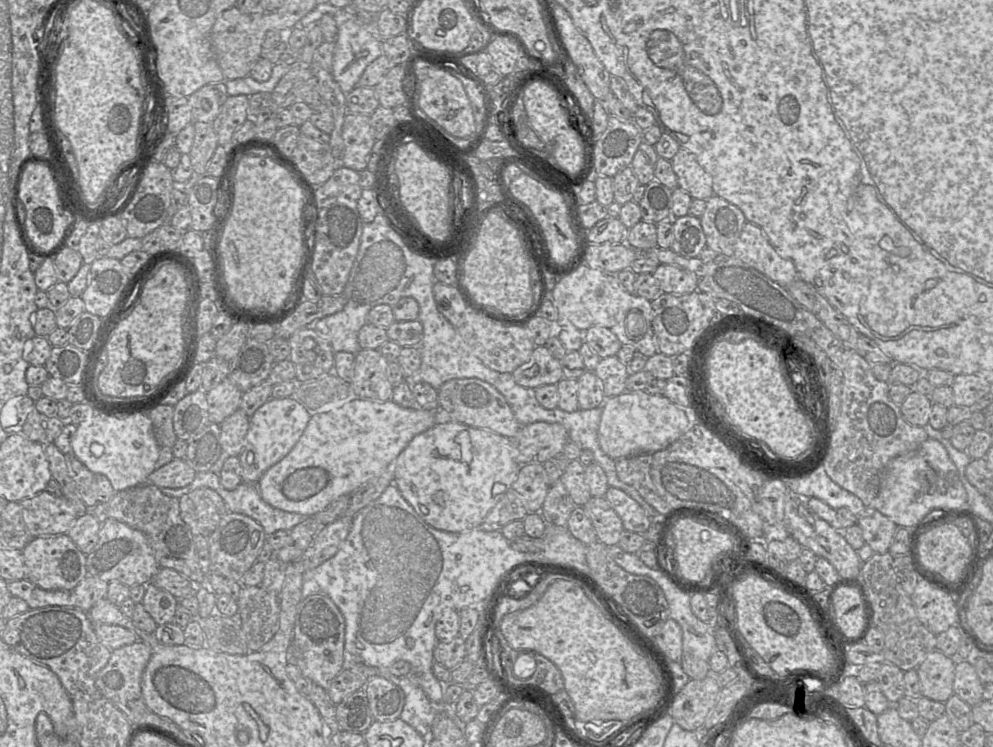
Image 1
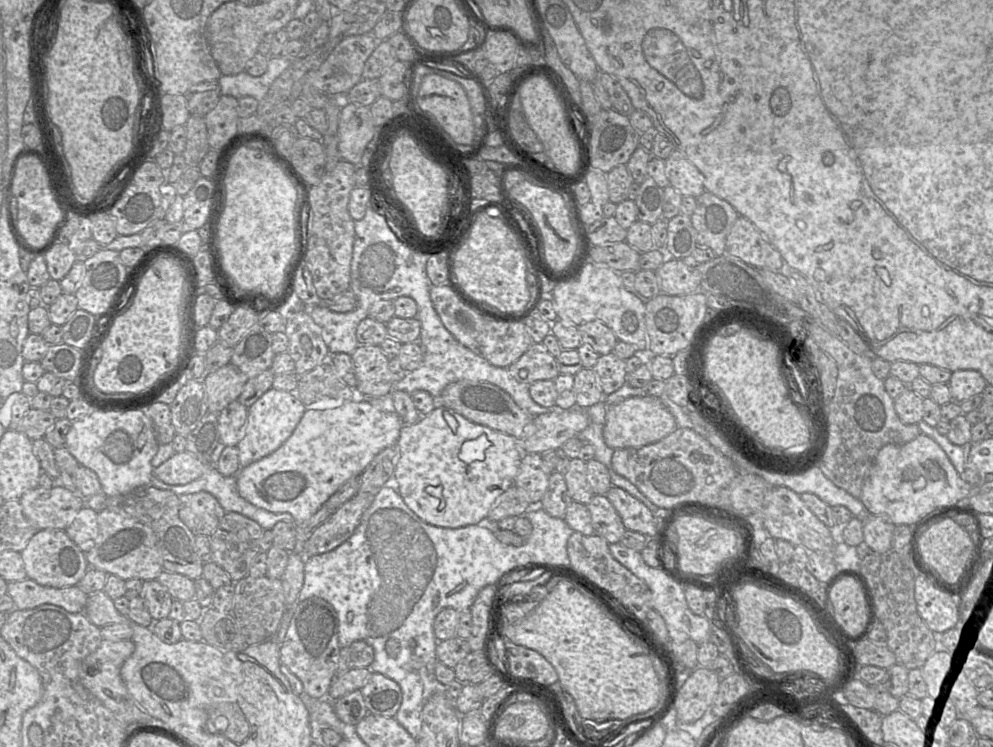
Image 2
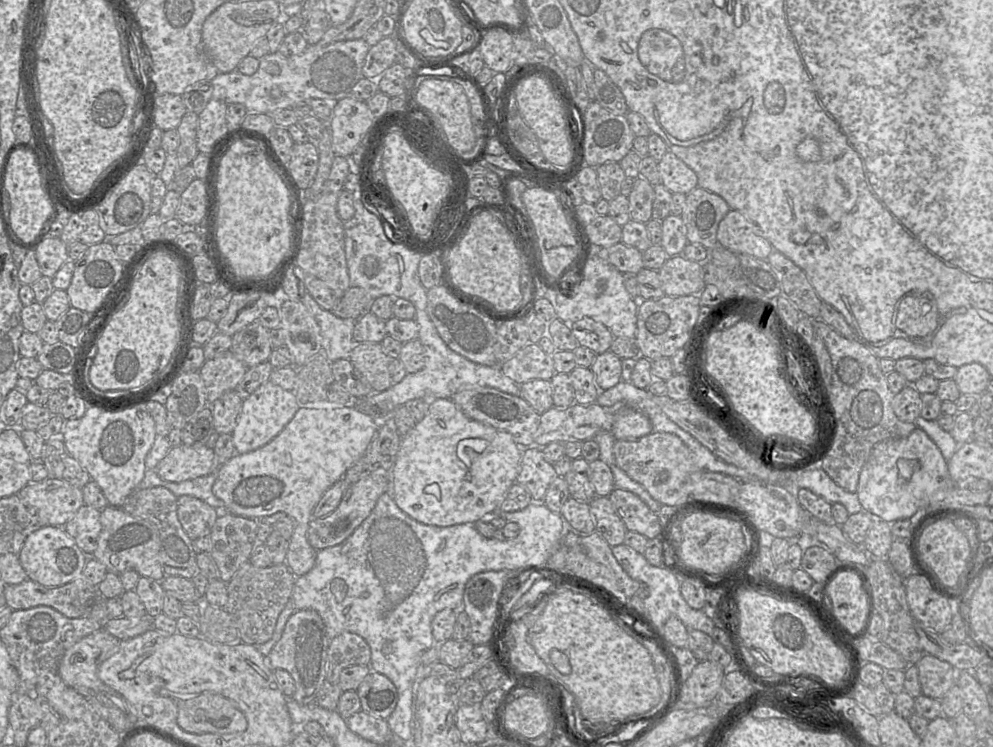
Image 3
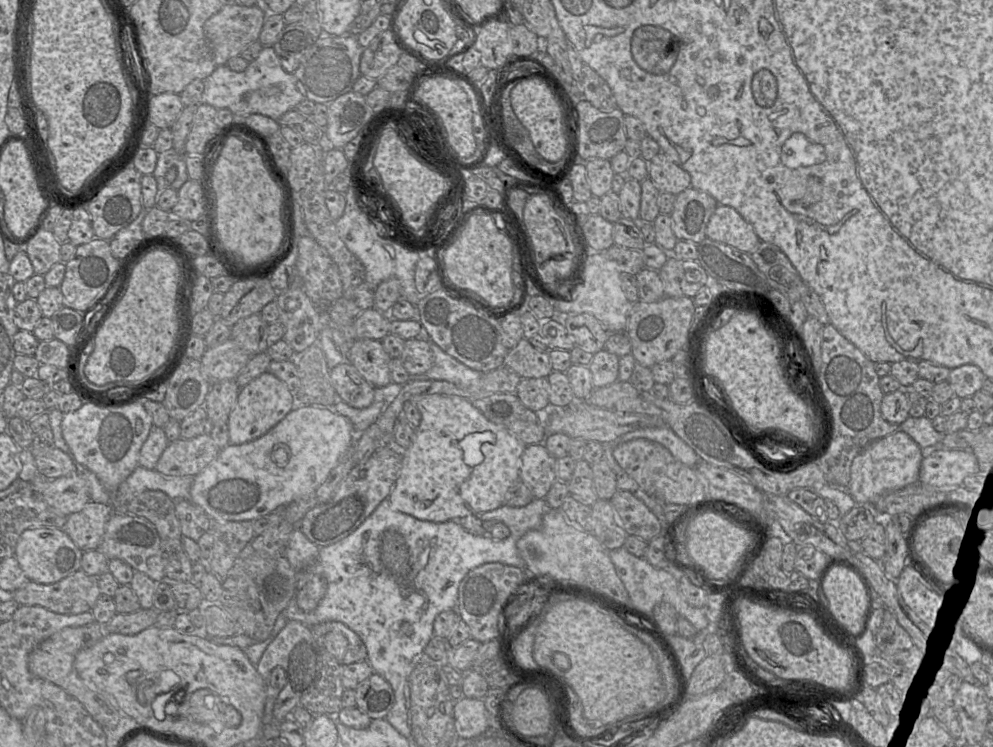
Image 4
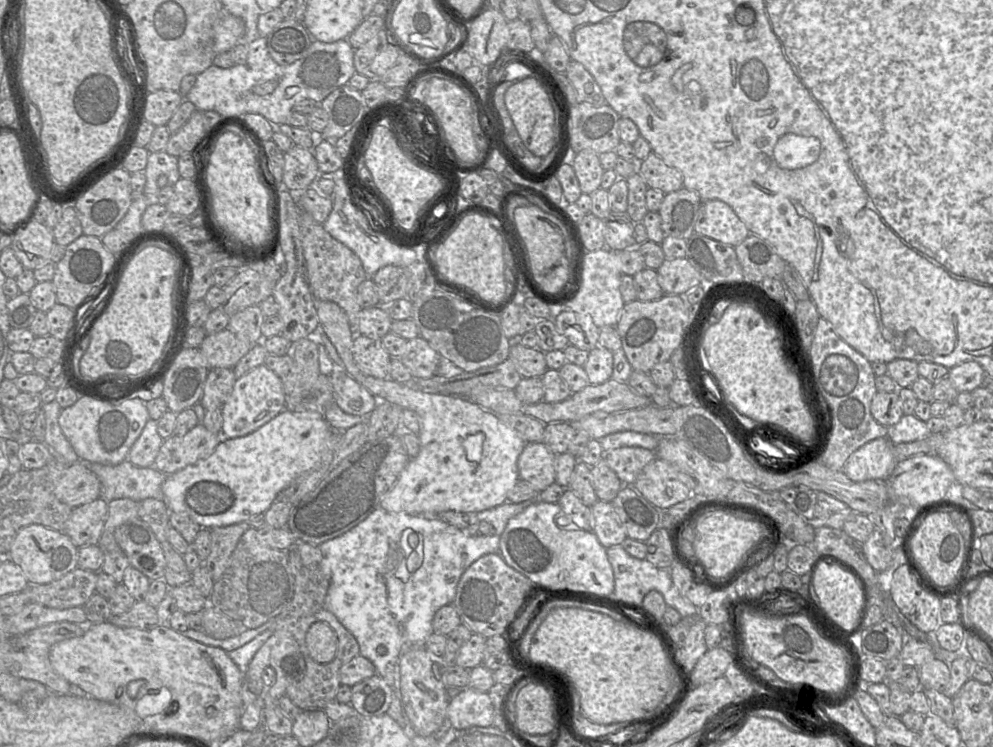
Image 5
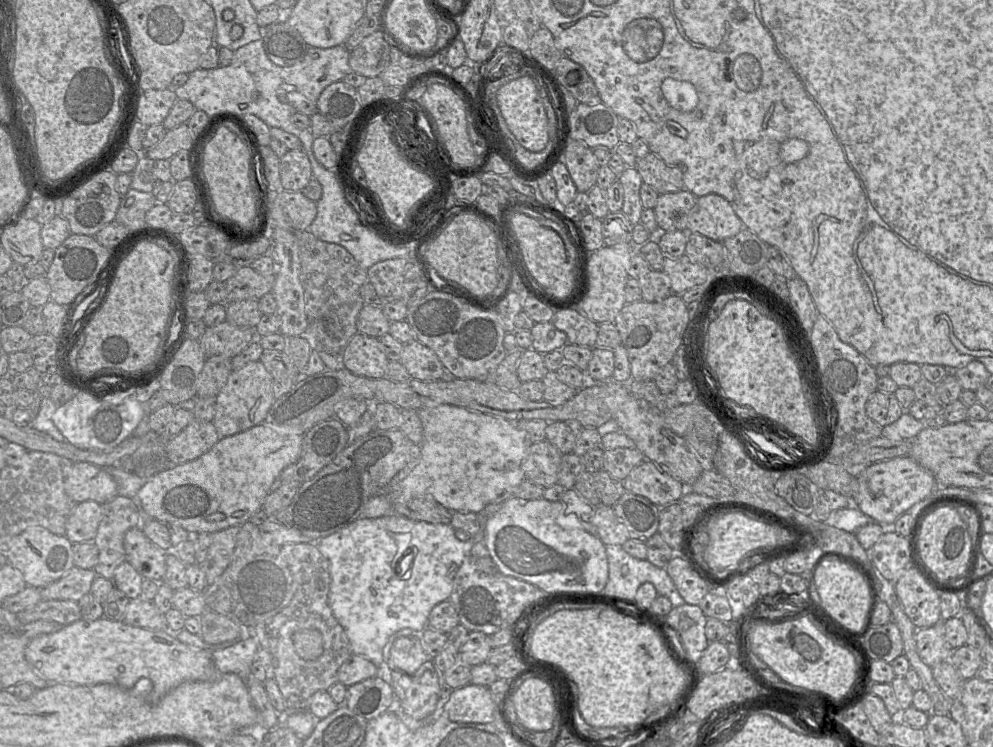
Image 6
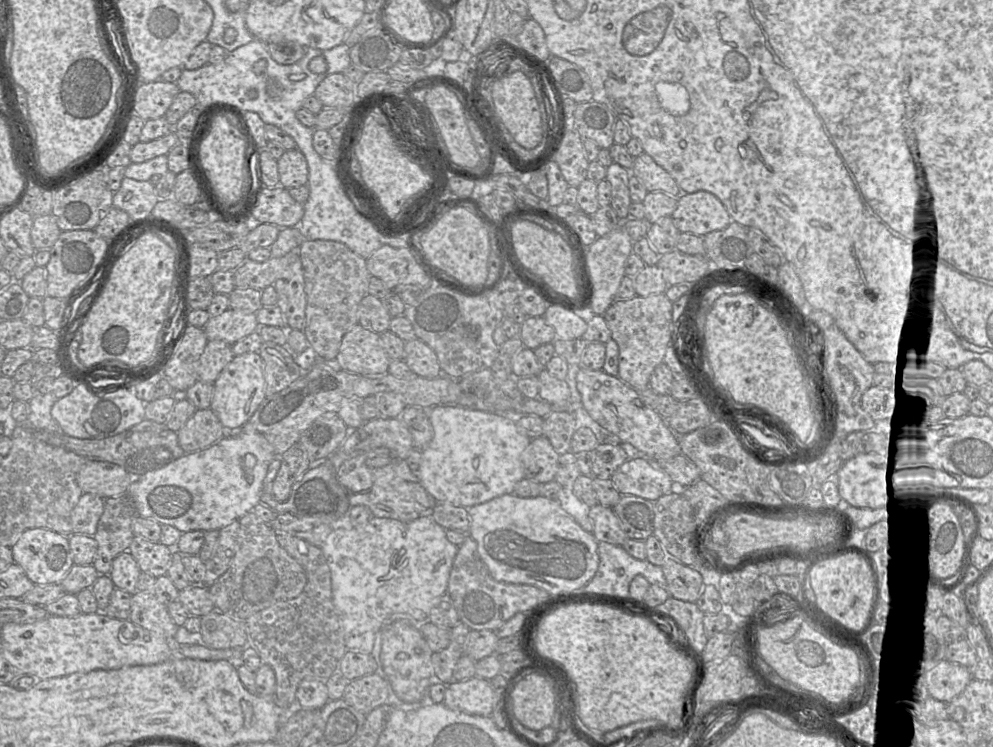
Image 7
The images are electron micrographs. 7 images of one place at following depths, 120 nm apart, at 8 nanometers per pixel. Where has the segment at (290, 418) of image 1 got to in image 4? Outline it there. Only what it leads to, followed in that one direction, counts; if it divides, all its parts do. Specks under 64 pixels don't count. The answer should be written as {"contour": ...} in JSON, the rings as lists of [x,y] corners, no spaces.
{"contour":[[[264,372],[239,389],[236,403],[229,414],[227,425],[229,444],[243,444],[266,434],[290,411],[293,395],[287,385],[270,372]]]}

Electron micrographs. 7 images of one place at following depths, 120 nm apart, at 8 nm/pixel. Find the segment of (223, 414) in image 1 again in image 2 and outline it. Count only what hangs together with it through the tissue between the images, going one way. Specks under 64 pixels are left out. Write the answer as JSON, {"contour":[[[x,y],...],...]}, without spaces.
{"contour":[[[231,363],[202,378],[207,411],[219,413],[237,400],[248,379]]]}

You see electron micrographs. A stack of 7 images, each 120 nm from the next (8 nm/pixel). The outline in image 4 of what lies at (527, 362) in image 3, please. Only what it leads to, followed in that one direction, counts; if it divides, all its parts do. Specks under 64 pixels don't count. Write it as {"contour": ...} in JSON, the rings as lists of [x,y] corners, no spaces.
{"contour":[[[523,338],[508,351],[504,366],[521,378],[547,378],[553,371],[548,352],[541,352]]]}

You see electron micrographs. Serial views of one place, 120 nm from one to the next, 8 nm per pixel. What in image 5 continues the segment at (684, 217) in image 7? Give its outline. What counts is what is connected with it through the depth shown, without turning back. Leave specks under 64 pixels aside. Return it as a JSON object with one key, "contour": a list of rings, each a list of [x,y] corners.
{"contour":[[[720,200],[703,201],[694,232],[732,247],[750,234],[732,208]]]}

